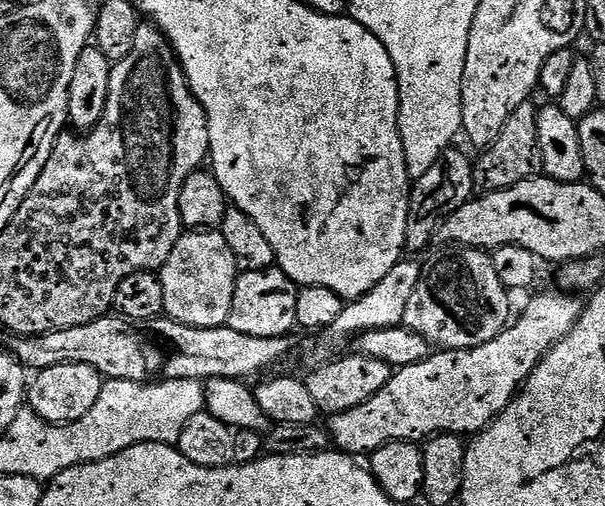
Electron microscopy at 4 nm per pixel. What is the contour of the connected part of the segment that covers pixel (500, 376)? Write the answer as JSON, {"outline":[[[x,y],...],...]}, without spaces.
{"outline":[[[559,288],[548,290],[545,294],[536,294],[528,302],[528,307],[520,314],[520,319],[513,321],[507,328],[500,333],[494,340],[490,340],[486,344],[482,344],[478,348],[470,348],[469,350],[440,350],[439,352],[429,353],[426,360],[422,360],[418,364],[410,364],[409,366],[399,367],[393,373],[392,378],[386,384],[386,388],[381,388],[378,392],[374,392],[374,396],[370,396],[370,400],[366,400],[366,404],[358,404],[358,408],[350,408],[346,412],[338,412],[331,415],[327,419],[326,429],[330,437],[332,437],[332,446],[337,451],[353,456],[371,456],[375,450],[382,448],[382,444],[390,444],[391,442],[415,442],[423,443],[425,440],[435,436],[435,434],[459,434],[461,436],[475,436],[481,430],[485,430],[495,418],[501,414],[506,407],[512,403],[512,399],[520,392],[520,387],[524,385],[524,381],[528,379],[534,372],[534,368],[548,354],[551,348],[558,340],[562,340],[570,332],[570,328],[574,328],[574,324],[580,318],[582,302],[579,302],[577,295],[572,292],[565,292]]]}

